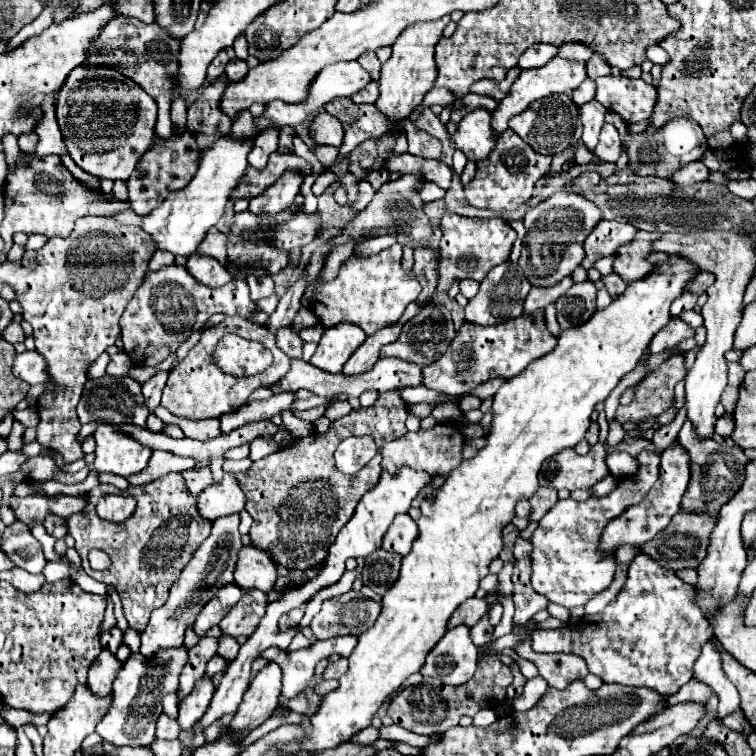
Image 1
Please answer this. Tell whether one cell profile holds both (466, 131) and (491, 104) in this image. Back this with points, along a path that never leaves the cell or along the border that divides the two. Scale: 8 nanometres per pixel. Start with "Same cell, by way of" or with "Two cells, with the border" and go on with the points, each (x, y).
Two cells, with the border (457, 124), (463, 120), (467, 113), (471, 113), (471, 111), (475, 111), (479, 107), (492, 112)

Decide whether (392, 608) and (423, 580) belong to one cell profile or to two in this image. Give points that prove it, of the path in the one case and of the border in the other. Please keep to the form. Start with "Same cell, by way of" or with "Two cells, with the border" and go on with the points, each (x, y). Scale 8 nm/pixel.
Same cell, by way of (407, 592)

